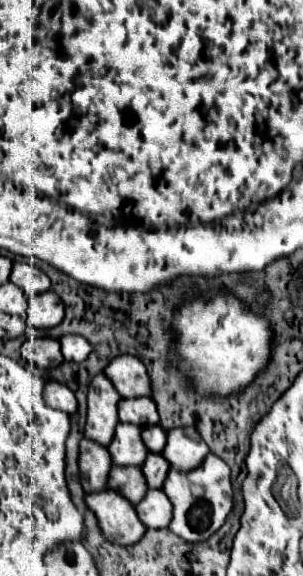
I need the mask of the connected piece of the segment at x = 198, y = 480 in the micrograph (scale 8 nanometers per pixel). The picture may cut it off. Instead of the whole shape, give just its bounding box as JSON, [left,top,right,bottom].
[162,453,232,543]

